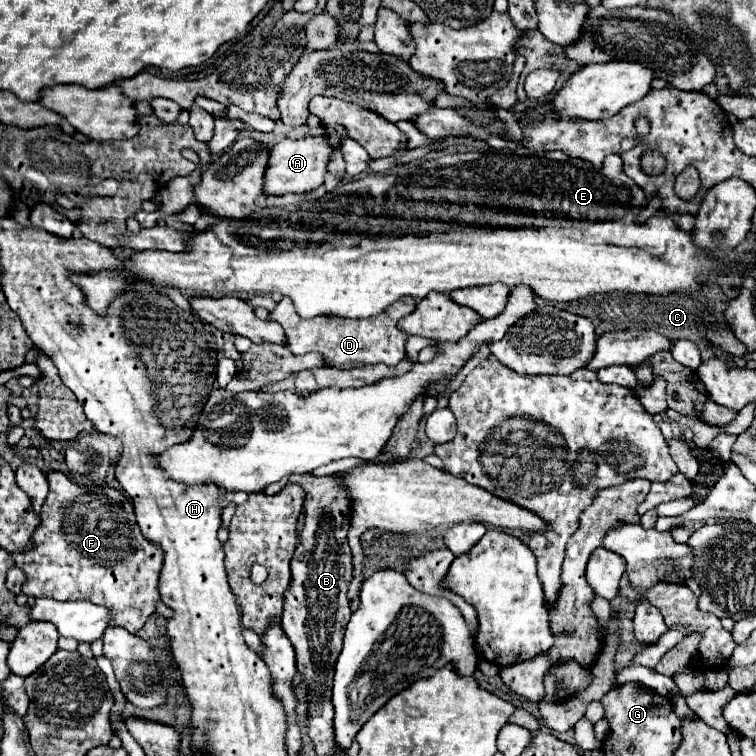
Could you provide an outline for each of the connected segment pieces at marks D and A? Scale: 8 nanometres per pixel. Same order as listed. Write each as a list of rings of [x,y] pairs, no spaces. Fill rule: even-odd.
[[[283,297],[279,305],[271,311],[269,319],[277,321],[285,333],[287,333],[287,347],[295,355],[305,355],[309,351],[317,351],[325,357],[329,367],[337,369],[353,369],[367,363],[385,363],[389,367],[395,367],[405,357],[405,343],[407,333],[397,329],[397,321],[405,315],[409,315],[415,309],[413,297],[403,297],[397,303],[389,305],[383,315],[377,315],[373,319],[341,319],[341,317],[313,317],[313,319],[301,319],[289,297]]]
[[[303,137],[303,139],[283,139],[277,145],[271,147],[269,155],[269,171],[265,173],[265,193],[267,195],[285,195],[285,193],[307,193],[323,185],[323,177],[327,175],[327,165],[331,161],[331,155],[337,151],[337,147],[331,145],[329,137]]]

